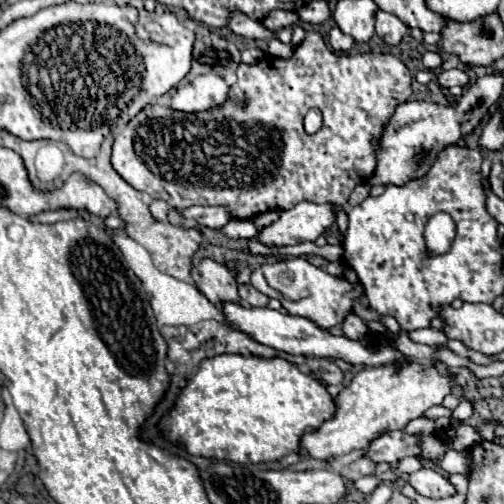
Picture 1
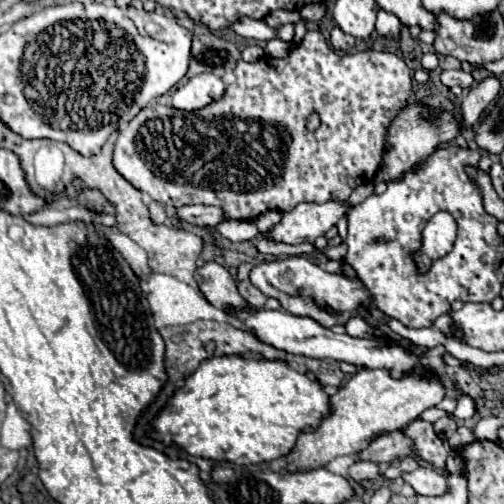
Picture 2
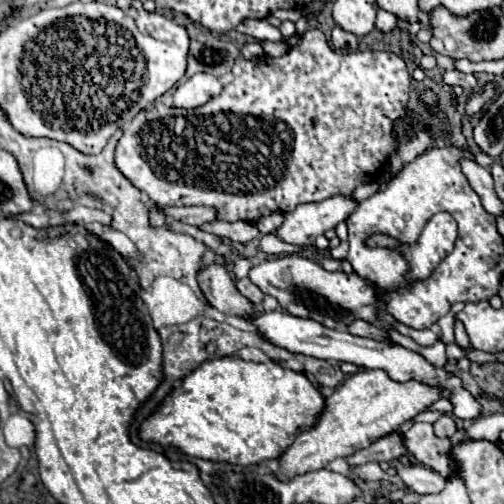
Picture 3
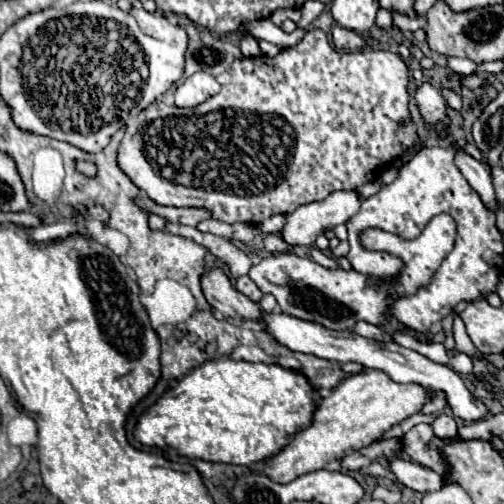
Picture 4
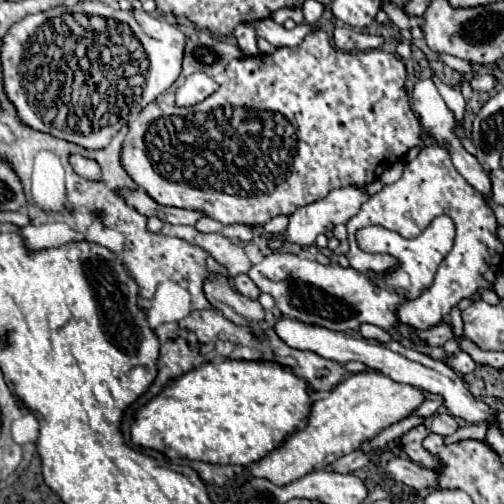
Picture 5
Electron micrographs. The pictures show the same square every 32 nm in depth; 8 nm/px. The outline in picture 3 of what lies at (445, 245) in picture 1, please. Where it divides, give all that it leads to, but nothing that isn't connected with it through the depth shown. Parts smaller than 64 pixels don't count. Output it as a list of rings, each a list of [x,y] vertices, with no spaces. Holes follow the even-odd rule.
[[[448,212],[430,218],[420,238],[404,246],[404,258],[410,264],[406,278],[428,278],[434,268],[453,249],[456,240],[456,222]]]

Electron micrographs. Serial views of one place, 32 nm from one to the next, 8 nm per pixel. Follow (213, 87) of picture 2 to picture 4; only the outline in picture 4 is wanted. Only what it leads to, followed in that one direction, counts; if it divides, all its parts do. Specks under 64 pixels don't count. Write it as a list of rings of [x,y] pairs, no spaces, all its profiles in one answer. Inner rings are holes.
[[[196,72],[176,88],[176,106],[194,108],[196,104],[202,104],[204,100],[214,96],[218,90],[220,84],[214,76],[208,76],[206,72]]]

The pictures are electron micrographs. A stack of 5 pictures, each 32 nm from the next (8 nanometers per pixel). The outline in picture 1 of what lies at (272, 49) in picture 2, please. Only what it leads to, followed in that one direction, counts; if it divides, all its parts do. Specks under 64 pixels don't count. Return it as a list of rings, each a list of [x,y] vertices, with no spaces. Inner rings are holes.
[[[274,38],[270,42],[272,42],[270,44],[270,54],[272,56],[276,56],[276,58],[288,58],[288,56],[292,56],[292,52],[294,52],[292,44],[282,44],[278,38]]]

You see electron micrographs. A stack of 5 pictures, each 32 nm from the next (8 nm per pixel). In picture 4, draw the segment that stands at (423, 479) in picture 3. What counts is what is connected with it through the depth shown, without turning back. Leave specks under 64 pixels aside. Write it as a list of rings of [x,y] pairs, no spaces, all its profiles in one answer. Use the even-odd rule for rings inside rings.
[[[392,458],[390,472],[396,476],[398,482],[416,490],[416,492],[436,492],[442,488],[442,476],[430,468],[424,468],[412,460]]]

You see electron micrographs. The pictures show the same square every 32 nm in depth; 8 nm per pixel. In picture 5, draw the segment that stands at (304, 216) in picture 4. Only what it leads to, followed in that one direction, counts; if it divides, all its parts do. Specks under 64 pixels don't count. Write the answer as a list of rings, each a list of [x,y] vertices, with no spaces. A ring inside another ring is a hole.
[[[344,186],[344,188],[336,188],[332,190],[326,198],[318,200],[318,202],[312,202],[300,210],[296,210],[292,216],[290,216],[290,224],[286,228],[286,238],[290,242],[296,242],[300,246],[310,246],[314,244],[316,236],[318,234],[328,234],[332,232],[332,228],[336,224],[346,224],[352,216],[356,216],[356,212],[360,210],[360,206],[370,198],[370,194],[366,192],[366,186]]]

